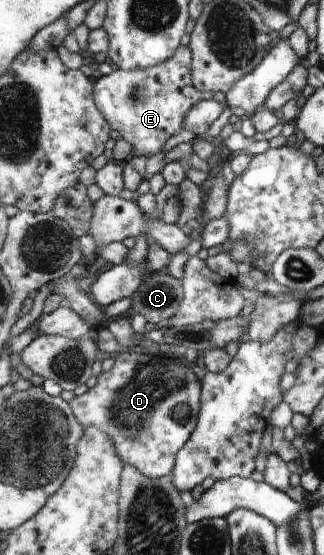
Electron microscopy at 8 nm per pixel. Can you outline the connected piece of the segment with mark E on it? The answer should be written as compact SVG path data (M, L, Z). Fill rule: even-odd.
M183 45L169 61L149 69L127 70L113 67L108 75L101 76L95 81L94 97L99 110L112 128L119 132L121 138L133 146L132 156L137 154L149 157L161 152L167 138L173 134L177 135L177 132L181 130L189 110L199 101L213 99L214 93L200 91L192 82L192 58L193 54L190 47Z

